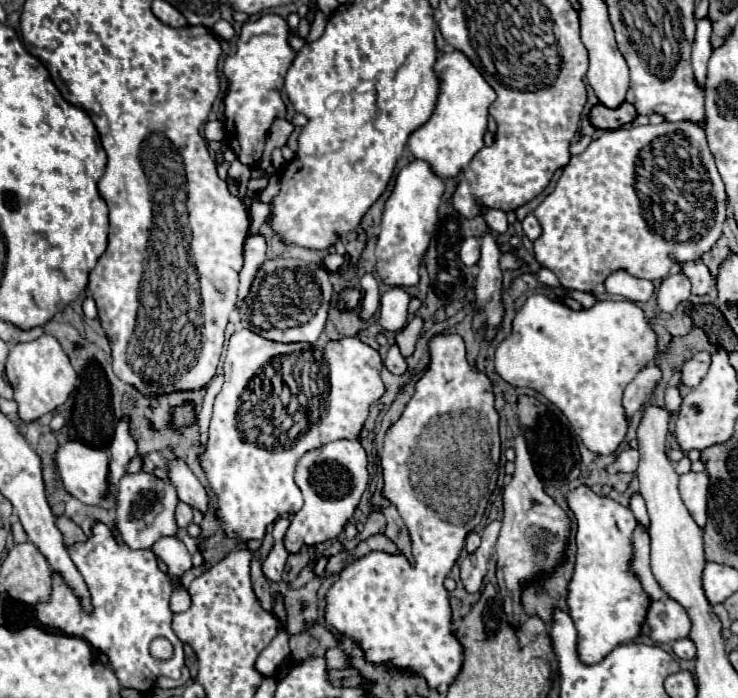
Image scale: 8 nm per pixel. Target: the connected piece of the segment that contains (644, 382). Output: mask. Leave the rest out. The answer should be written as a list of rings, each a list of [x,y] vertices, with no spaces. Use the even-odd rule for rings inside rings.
[[[656,363],[646,365],[636,375],[636,379],[626,387],[624,399],[622,399],[622,405],[628,417],[644,409],[644,401],[648,401],[648,397],[654,397],[654,389],[660,383],[660,379],[662,379],[662,369]]]

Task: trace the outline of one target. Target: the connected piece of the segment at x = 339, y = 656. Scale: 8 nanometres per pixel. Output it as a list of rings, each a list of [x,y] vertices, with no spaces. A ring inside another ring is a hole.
[[[338,647],[326,651],[326,661],[328,661],[328,667],[332,667],[332,669],[342,669],[346,665],[346,657]]]

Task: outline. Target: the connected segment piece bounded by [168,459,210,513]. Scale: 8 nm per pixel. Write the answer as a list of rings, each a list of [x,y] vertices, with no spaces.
[[[172,459],[170,461],[168,477],[176,485],[180,501],[188,503],[192,509],[198,509],[200,513],[208,511],[210,497],[208,497],[206,489],[200,485],[200,481],[196,479],[196,475],[188,469],[188,465],[182,459]]]

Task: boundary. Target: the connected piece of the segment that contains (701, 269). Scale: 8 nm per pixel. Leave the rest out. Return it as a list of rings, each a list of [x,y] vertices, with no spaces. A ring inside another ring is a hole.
[[[686,263],[682,271],[692,281],[692,293],[708,295],[708,293],[716,291],[716,277],[712,277],[712,273],[708,271],[708,267],[704,263]]]

